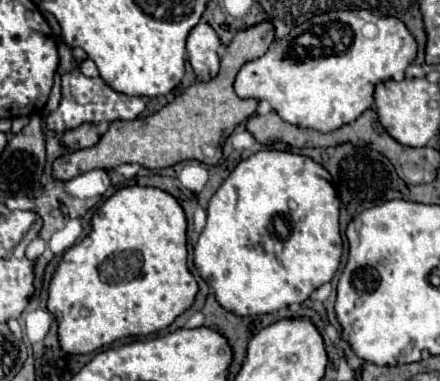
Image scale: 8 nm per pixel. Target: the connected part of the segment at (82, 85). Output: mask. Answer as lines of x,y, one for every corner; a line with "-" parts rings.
70,71
62,75
62,101
58,109
46,117
46,127
56,133
66,133
82,123
102,123
106,119
106,111
108,111
108,121
136,119
144,111
144,107
146,107
144,97
130,97
118,93
110,85
106,85
100,77
90,79
84,77
80,71

